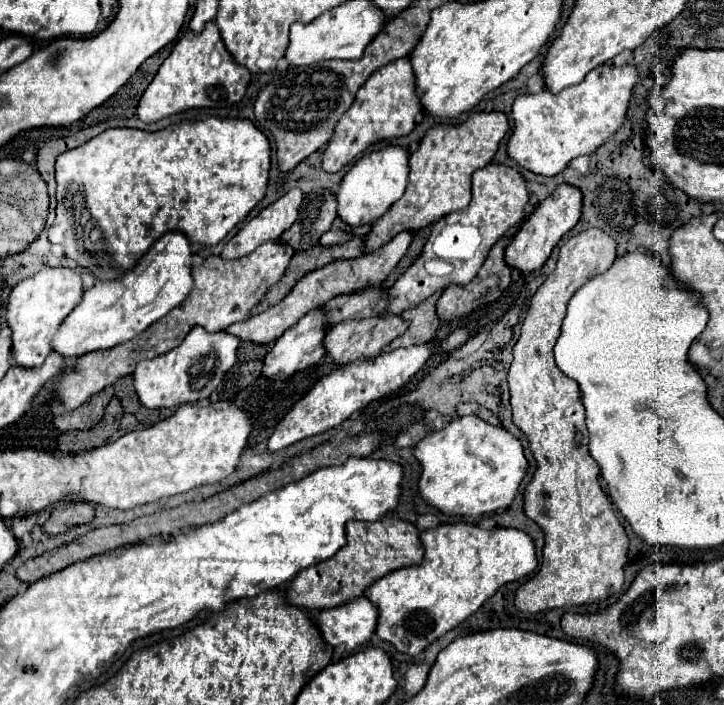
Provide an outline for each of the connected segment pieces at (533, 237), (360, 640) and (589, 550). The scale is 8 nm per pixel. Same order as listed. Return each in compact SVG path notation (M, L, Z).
M560 184L548 198L544 198L532 216L520 226L518 234L512 238L512 242L506 248L506 264L510 268L516 268L520 272L534 272L542 268L542 264L548 260L554 246L560 242L560 238L574 228L574 224L580 218L582 210L582 192L570 184Z
M360 596L358 600L350 600L350 604L340 604L338 608L328 608L328 610L314 614L314 624L318 624L322 638L330 646L334 646L334 648L340 646L348 652L352 652L356 646L366 644L374 636L376 620L378 620L378 610L370 600L366 600L366 596Z
M598 228L582 230L566 240L556 270L530 300L522 334L514 344L514 360L508 372L512 422L526 434L536 458L536 472L524 490L524 514L542 528L546 540L540 570L516 590L516 606L522 612L536 614L562 606L592 604L616 590L620 592L624 584L622 568L628 554L628 536L600 486L600 468L588 452L580 388L558 370L552 354L568 300L592 276L606 272L614 258L614 238Z

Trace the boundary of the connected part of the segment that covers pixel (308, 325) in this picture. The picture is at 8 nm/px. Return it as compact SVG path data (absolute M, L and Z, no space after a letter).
M312 310L308 312L304 318L298 320L298 324L294 324L292 328L288 328L274 344L274 348L266 354L264 358L264 368L262 368L262 374L268 378L268 380L286 380L290 378L292 374L296 372L302 372L310 366L316 366L320 362L320 358L324 356L324 348L322 348L322 340L324 340L324 334L326 330L322 328L324 326L324 320L322 320L322 310Z

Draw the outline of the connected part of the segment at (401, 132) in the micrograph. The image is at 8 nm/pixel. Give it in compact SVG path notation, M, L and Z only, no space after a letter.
M402 58L392 62L390 66L380 68L358 90L354 104L344 112L342 120L338 122L336 132L322 154L322 170L334 174L342 170L346 164L350 164L354 158L358 158L372 144L410 134L416 126L418 112L420 112L420 106L416 98L414 72L412 72L410 60Z

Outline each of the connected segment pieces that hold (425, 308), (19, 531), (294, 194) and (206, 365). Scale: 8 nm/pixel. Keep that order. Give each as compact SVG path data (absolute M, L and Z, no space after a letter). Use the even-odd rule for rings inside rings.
M442 292L432 294L428 300L424 300L420 306L406 310L402 314L402 320L408 322L408 328L404 336L396 338L388 348L384 350L396 350L402 346L414 346L414 344L424 344L430 342L436 336L436 330L440 326L440 320L436 316L436 300L440 298Z
M31 514L30 516L16 516L11 520L11 530L17 540L22 540L23 536L30 533L37 524L39 514Z
M290 188L282 198L266 206L256 218L244 224L238 234L226 242L222 250L224 260L236 260L252 254L260 244L278 240L284 230L288 230L298 218L298 206L304 194L298 188Z
M192 328L180 346L154 358L142 360L134 370L134 390L144 408L174 408L182 404L192 404L208 398L216 386L222 382L224 374L236 362L236 348L240 340L226 332L204 332L202 328Z

